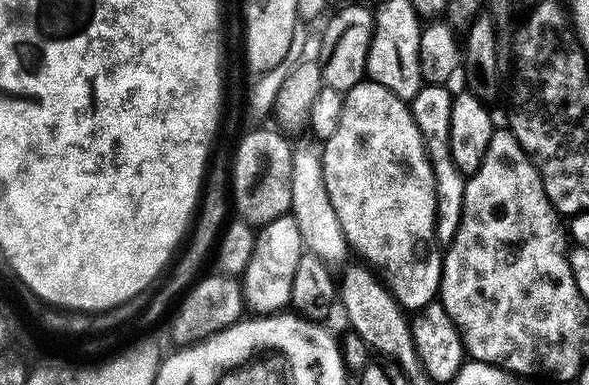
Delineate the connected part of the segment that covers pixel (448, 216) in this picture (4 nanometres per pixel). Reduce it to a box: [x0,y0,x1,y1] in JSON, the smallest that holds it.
[410,84,466,246]

